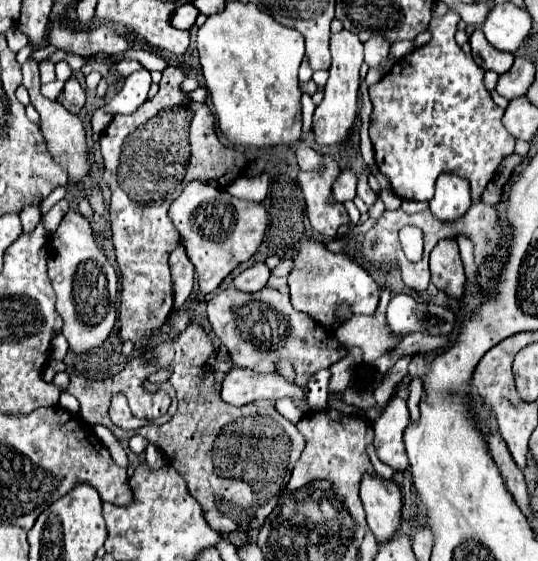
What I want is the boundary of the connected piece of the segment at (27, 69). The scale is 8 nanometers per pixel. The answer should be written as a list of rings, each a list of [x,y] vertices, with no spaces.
[[[29,57],[23,65],[21,65],[21,71],[23,71],[23,85],[27,87],[29,95],[31,95],[31,103],[33,107],[37,109],[37,113],[41,115],[41,131],[43,131],[43,137],[49,145],[49,151],[51,155],[61,163],[61,167],[69,173],[69,183],[75,185],[77,189],[77,195],[83,195],[87,197],[87,191],[85,187],[81,185],[81,179],[89,173],[89,163],[87,163],[87,145],[85,145],[85,129],[81,125],[81,119],[75,115],[75,113],[69,113],[59,101],[53,101],[53,99],[47,99],[41,95],[41,83],[39,83],[39,63]]]

